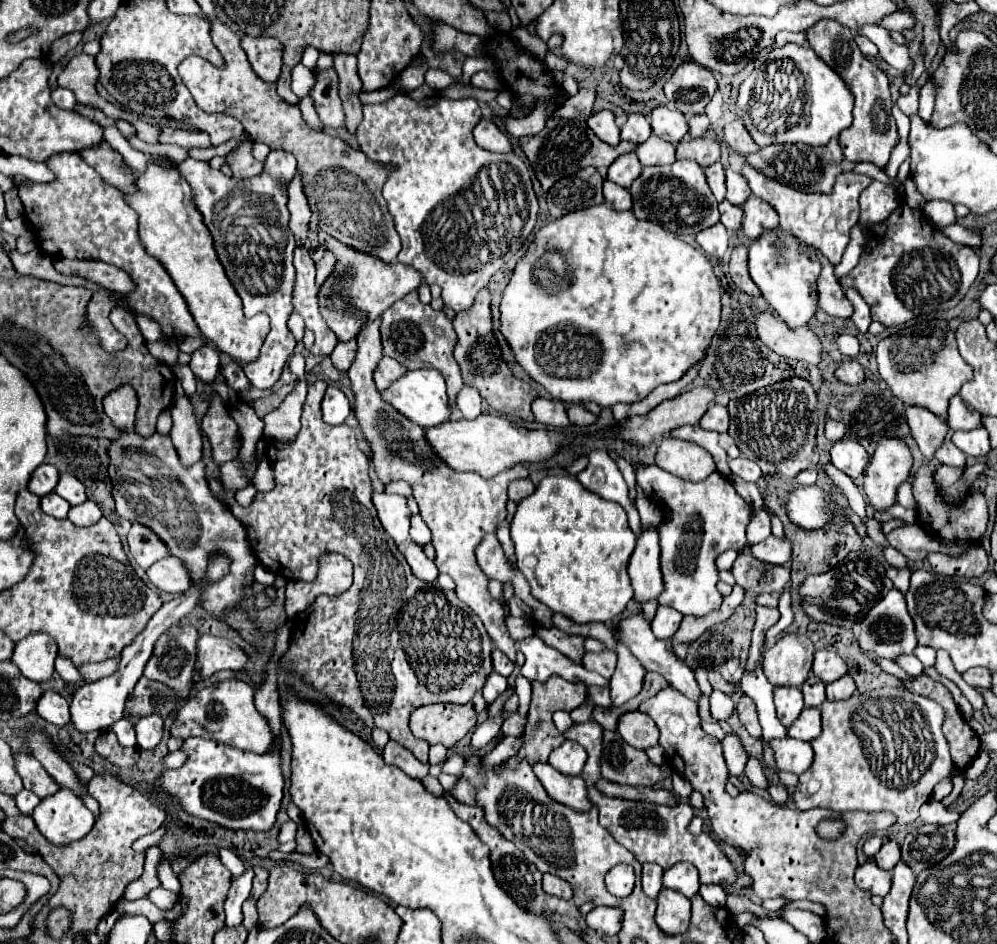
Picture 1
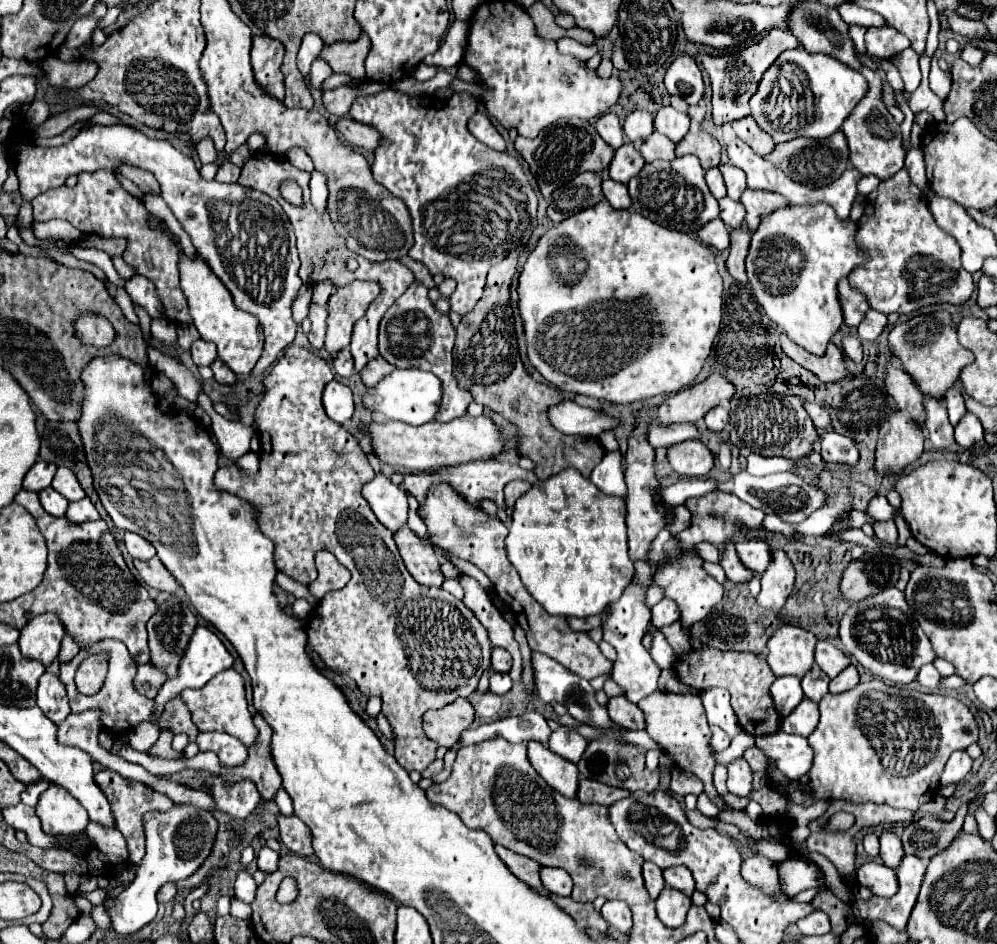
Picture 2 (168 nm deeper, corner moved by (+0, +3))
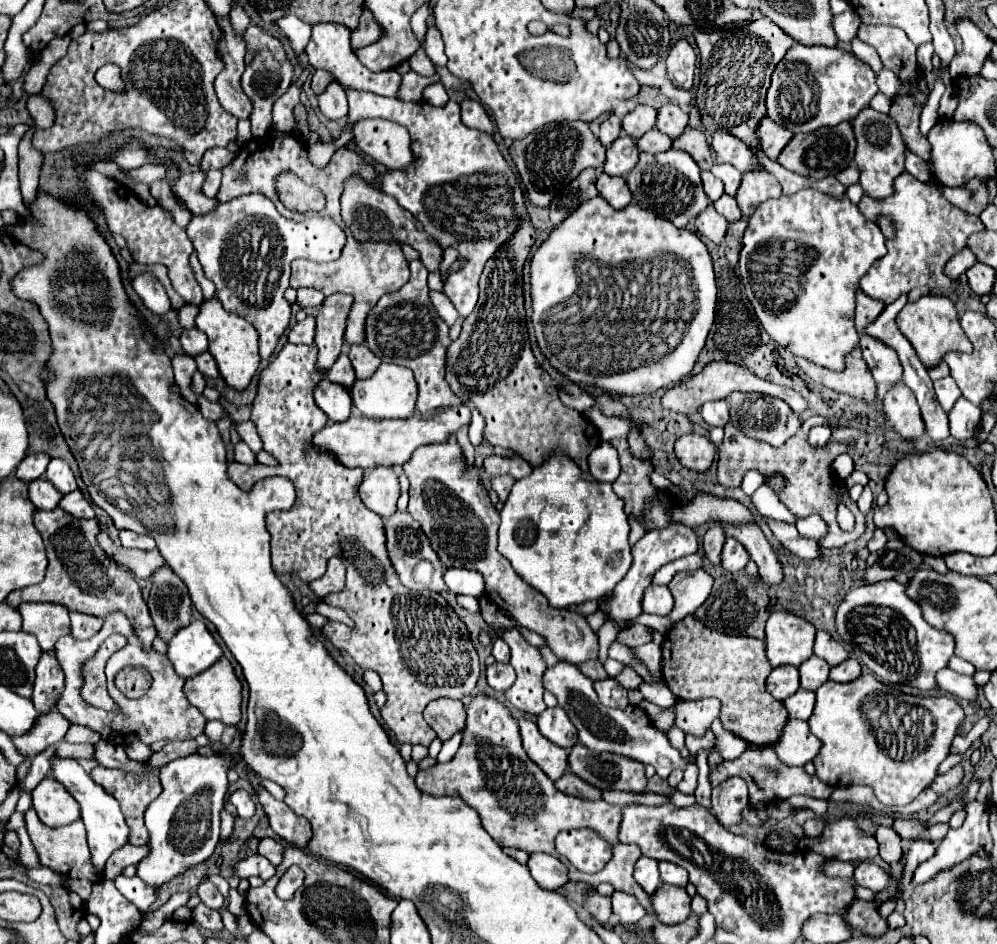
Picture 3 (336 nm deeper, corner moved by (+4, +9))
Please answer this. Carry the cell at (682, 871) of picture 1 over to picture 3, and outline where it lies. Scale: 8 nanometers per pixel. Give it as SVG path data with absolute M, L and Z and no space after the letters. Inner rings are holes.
M660 862L660 878L666 884L674 884L674 886L686 886L688 884L688 872L672 862Z

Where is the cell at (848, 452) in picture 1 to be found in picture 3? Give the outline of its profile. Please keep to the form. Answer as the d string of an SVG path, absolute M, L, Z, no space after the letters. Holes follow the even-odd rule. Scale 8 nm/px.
M814 426L810 432L808 432L808 442L812 446L826 446L828 438L832 436L832 430L828 426Z

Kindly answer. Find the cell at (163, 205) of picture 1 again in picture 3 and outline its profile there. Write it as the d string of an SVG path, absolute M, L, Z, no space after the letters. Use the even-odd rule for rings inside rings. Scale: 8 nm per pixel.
M214 298L208 302L202 302L200 306L200 314L196 318L196 328L202 330L210 344L208 344L208 352L214 356L220 376L224 378L224 382L234 388L236 392L242 392L250 386L258 366L260 366L260 354L258 354L258 334L252 328L250 322L246 322L244 318L240 318L238 314L226 312L222 308L222 304Z

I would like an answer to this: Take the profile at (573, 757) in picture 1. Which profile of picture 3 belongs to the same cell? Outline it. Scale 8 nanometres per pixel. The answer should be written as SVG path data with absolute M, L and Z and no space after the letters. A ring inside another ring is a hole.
M560 706L546 708L538 716L536 724L538 724L542 736L546 736L550 742L554 742L554 744L558 744L558 746L562 746L566 750L570 750L578 740L574 724L568 720L566 712Z

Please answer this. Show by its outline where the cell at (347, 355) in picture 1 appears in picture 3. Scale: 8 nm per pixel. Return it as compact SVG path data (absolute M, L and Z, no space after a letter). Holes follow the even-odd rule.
M342 352L342 354L338 356L336 364L330 368L330 372L326 374L326 378L328 378L330 382L338 382L338 384L344 386L344 388L350 388L350 386L354 384L356 376L354 376L354 368L352 368L346 352Z

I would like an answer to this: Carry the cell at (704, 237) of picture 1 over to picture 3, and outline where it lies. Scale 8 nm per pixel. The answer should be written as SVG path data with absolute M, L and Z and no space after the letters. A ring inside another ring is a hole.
M710 204L704 212L700 212L700 214L696 216L696 222L694 222L694 224L696 224L698 234L702 234L704 238L712 240L714 244L720 244L720 242L724 240L726 228L728 228L726 218L720 216L720 214L714 210L712 204Z

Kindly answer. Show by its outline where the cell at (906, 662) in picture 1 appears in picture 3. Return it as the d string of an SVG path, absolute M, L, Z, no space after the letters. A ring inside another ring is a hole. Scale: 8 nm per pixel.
M944 668L938 672L938 684L940 690L952 694L954 698L964 698L968 702L976 702L978 698L978 686L972 676L962 676L950 668Z

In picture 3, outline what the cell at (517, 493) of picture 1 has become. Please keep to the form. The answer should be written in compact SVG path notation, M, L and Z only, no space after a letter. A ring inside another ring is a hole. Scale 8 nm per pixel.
M508 474L492 478L492 488L498 492L498 498L500 498L500 502L504 502L504 500L508 498L508 492L510 492L512 484L514 484L514 478L512 478L512 476L508 476Z

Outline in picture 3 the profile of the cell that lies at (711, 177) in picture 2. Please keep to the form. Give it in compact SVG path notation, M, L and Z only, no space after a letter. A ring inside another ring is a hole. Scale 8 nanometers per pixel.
M702 172L702 186L704 186L704 192L708 194L708 198L712 202L724 194L722 182L718 178L714 178L710 172Z

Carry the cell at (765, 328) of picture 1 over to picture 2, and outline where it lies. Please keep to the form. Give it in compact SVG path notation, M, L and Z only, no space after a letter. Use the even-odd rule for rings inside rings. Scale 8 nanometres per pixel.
M780 334L780 344L782 344L782 352L788 358L798 362L806 370L814 372L822 382L834 382L834 380L840 380L846 376L844 354L834 344L828 344L828 352L824 356L812 356L808 350L804 350L796 342L788 340L788 336L784 336L784 334Z

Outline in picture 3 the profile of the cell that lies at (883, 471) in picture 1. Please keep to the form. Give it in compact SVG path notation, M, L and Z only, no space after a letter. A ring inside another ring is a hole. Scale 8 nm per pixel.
M898 382L884 396L884 412L890 422L894 422L894 430L906 438L920 438L924 434L924 420L920 416L914 394Z

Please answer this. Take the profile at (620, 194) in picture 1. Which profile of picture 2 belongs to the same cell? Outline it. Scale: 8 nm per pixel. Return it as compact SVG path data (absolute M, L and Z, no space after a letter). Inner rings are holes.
M608 178L608 180L602 182L602 192L604 192L606 200L608 200L616 210L630 208L630 196L628 196L626 184L620 184L620 182Z

